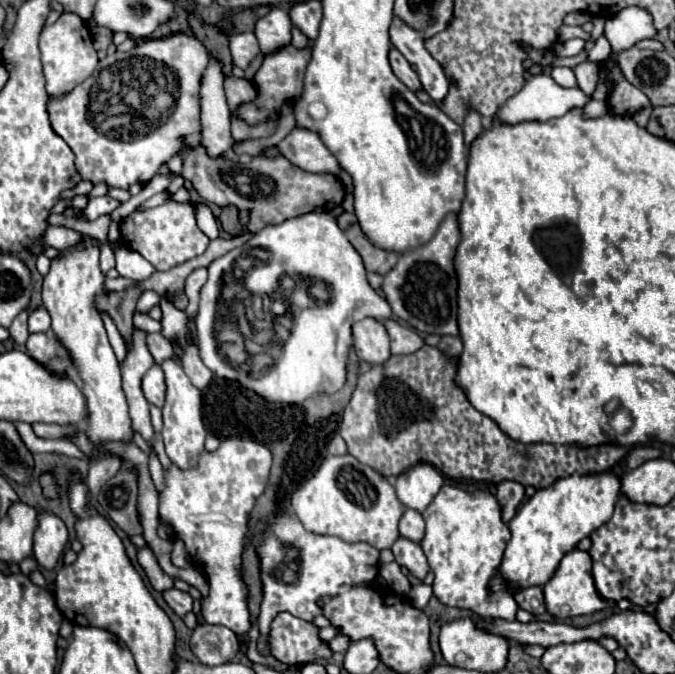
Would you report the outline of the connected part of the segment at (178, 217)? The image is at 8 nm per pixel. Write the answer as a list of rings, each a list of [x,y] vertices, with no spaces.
[[[167,201],[155,209],[133,211],[120,223],[120,233],[124,243],[133,251],[141,253],[157,271],[167,271],[179,263],[185,263],[207,249],[207,235],[197,227],[193,207],[189,203]]]

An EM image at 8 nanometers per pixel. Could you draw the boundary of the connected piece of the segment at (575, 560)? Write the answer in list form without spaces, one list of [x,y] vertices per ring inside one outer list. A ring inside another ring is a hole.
[[[573,549],[573,551],[563,555],[555,575],[543,585],[543,593],[545,593],[547,611],[557,619],[567,619],[567,617],[577,617],[577,615],[591,615],[591,613],[601,611],[609,605],[603,599],[597,599],[593,575],[591,575],[591,557],[589,557],[587,551],[579,551],[579,549]]]

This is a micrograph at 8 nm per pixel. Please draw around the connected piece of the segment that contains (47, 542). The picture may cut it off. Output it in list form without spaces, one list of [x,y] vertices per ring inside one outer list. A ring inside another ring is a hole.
[[[41,513],[39,515],[39,529],[35,531],[33,541],[35,541],[33,555],[39,563],[39,567],[51,571],[57,567],[57,563],[65,551],[65,545],[69,541],[67,527],[59,517]]]

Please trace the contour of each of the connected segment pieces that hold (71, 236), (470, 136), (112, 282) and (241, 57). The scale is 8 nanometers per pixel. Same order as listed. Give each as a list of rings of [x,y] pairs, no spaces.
[[[47,227],[41,235],[41,245],[43,247],[55,247],[55,249],[65,249],[81,239],[81,233],[67,229],[67,227]]]
[[[469,111],[467,119],[465,119],[465,125],[463,125],[463,131],[465,131],[465,143],[467,143],[467,147],[469,147],[469,143],[471,143],[477,135],[481,135],[481,131],[483,131],[481,115],[477,115],[475,111]]]
[[[124,277],[105,279],[105,285],[109,291],[123,291],[136,284],[136,281]]]
[[[251,31],[233,35],[229,41],[229,49],[231,49],[231,57],[233,57],[235,65],[241,69],[245,69],[261,53],[257,37]]]

